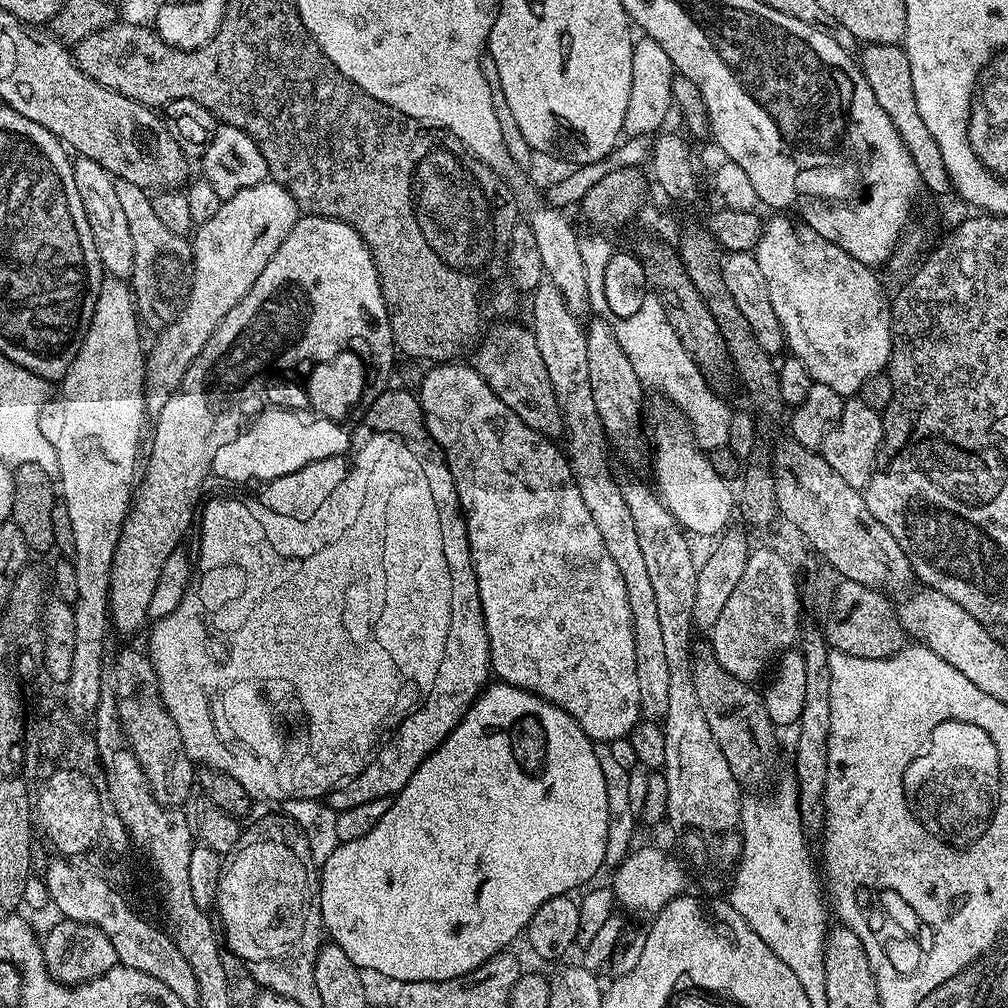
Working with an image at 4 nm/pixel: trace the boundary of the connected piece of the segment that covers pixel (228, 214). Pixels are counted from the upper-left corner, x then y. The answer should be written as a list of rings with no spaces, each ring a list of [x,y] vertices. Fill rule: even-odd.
[[[271,178],[264,180],[258,186],[250,186],[250,190],[238,190],[238,194],[234,194],[219,206],[221,208],[204,225],[201,226],[200,224],[191,237],[192,289],[188,294],[188,301],[184,306],[184,310],[180,313],[180,317],[177,320],[159,329],[160,337],[157,338],[156,345],[153,348],[149,347],[146,352],[146,359],[144,361],[144,406],[152,414],[160,412],[162,406],[166,406],[166,402],[170,402],[170,398],[180,388],[182,378],[186,378],[186,370],[190,370],[190,362],[194,362],[194,358],[198,358],[202,346],[206,346],[206,342],[210,342],[210,338],[214,334],[214,330],[218,330],[222,318],[226,318],[226,314],[230,314],[230,310],[234,310],[234,306],[238,306],[238,302],[242,302],[242,298],[246,298],[250,286],[254,286],[254,282],[258,282],[258,274],[262,274],[262,270],[266,270],[266,262],[270,262],[270,258],[274,258],[274,250],[278,250],[278,246],[282,246],[282,238],[286,238],[286,234],[290,234],[290,230],[295,226],[298,219],[298,209],[294,198],[280,184],[274,183]]]

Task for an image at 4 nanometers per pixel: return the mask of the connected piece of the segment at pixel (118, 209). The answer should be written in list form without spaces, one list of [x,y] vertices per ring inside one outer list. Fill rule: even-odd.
[[[72,160],[74,186],[78,186],[78,198],[82,198],[82,210],[86,210],[86,222],[90,222],[90,234],[94,234],[94,246],[98,246],[98,258],[105,273],[119,280],[128,280],[134,270],[134,242],[130,239],[130,225],[126,223],[118,193],[114,191],[114,178],[98,162],[80,164]]]

